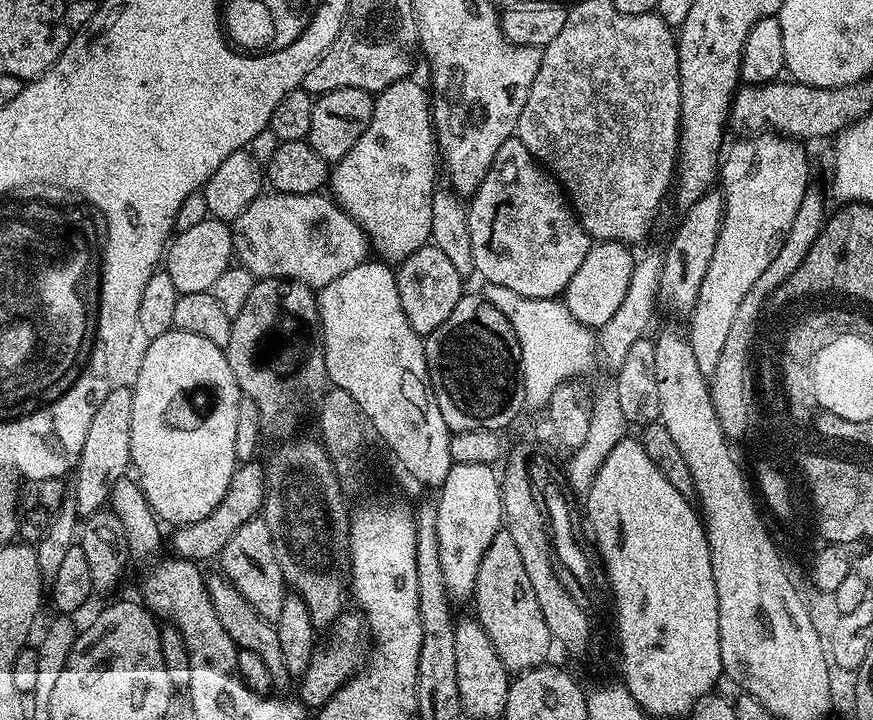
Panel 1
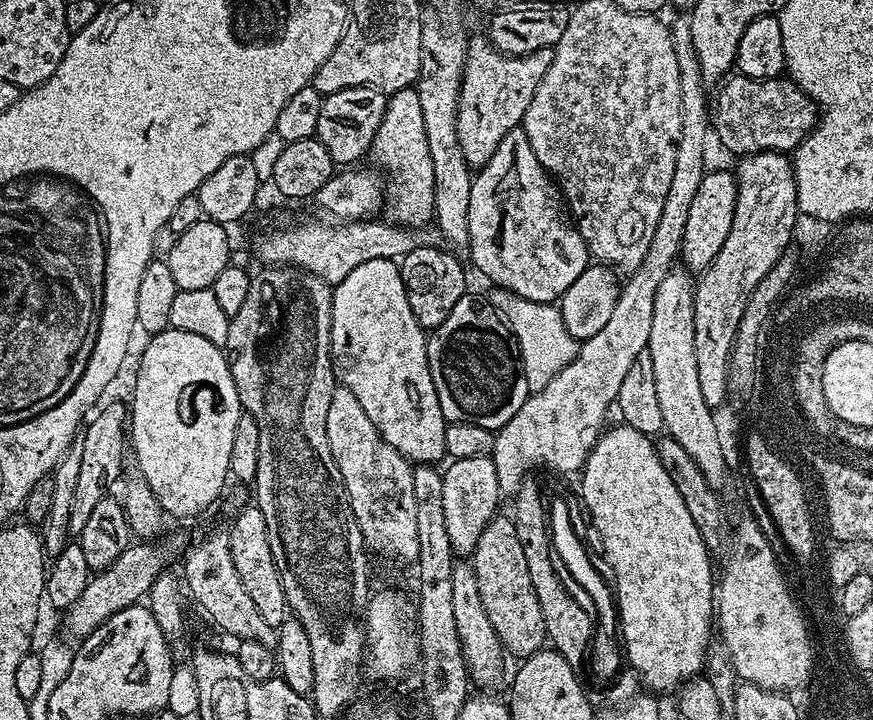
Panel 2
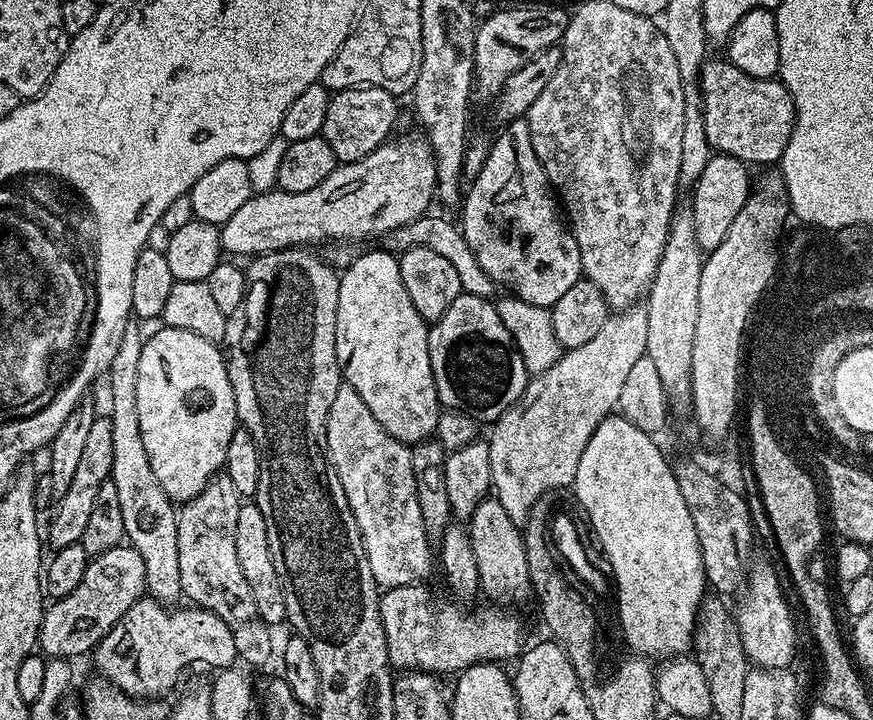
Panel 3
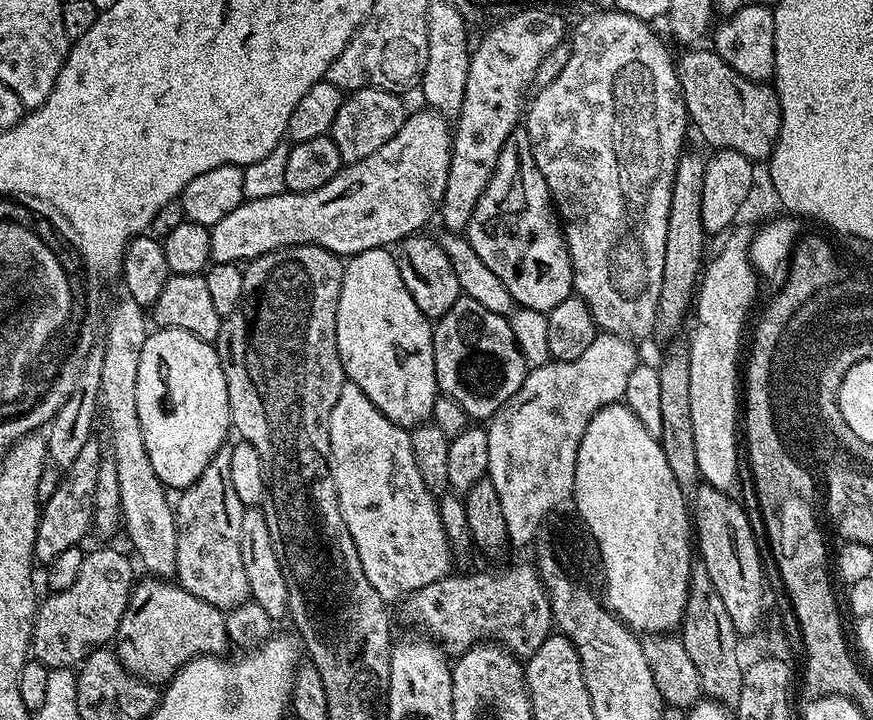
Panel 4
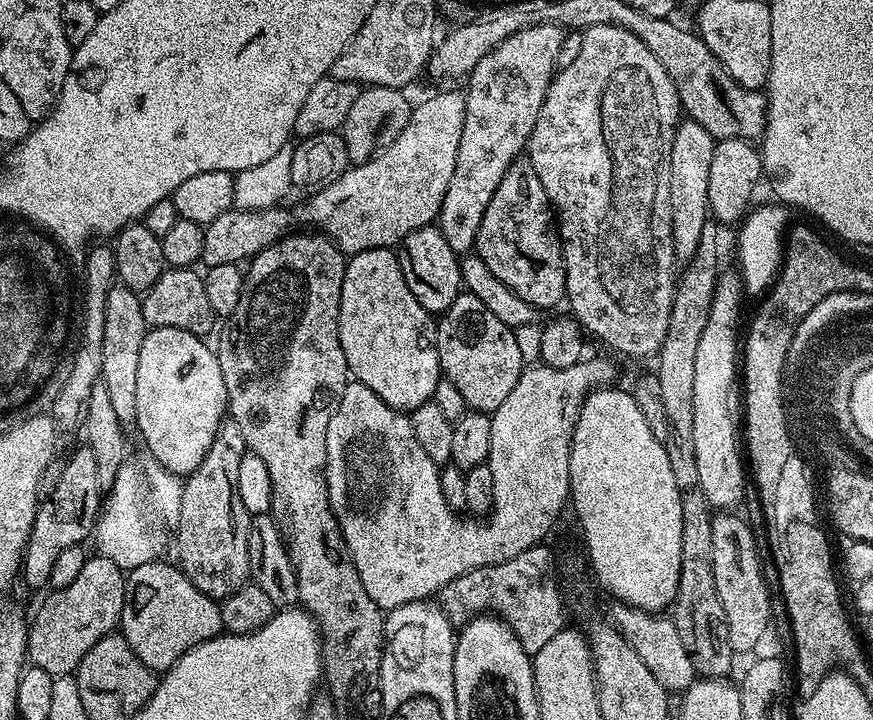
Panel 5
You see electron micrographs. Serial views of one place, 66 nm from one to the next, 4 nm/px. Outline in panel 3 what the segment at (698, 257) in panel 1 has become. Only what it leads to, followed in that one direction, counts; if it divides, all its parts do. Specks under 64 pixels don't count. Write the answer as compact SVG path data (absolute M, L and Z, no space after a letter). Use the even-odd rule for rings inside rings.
M713 154L706 162L706 170L698 174L696 183L691 185L692 201L690 207L694 214L694 235L698 238L698 246L705 253L713 252L726 238L734 218L738 218L742 206L746 206L750 193L754 188L754 180L748 177L749 165L738 158Z

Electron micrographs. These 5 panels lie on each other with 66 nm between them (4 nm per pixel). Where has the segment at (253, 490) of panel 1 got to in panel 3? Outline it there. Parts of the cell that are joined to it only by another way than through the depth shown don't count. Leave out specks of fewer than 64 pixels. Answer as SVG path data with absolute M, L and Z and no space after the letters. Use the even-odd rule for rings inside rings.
M121 546L106 550L101 556L91 557L77 588L45 607L40 623L39 651L48 658L87 657L102 638L110 634L122 614L145 596L146 562L142 562L142 554L138 554L138 550Z

